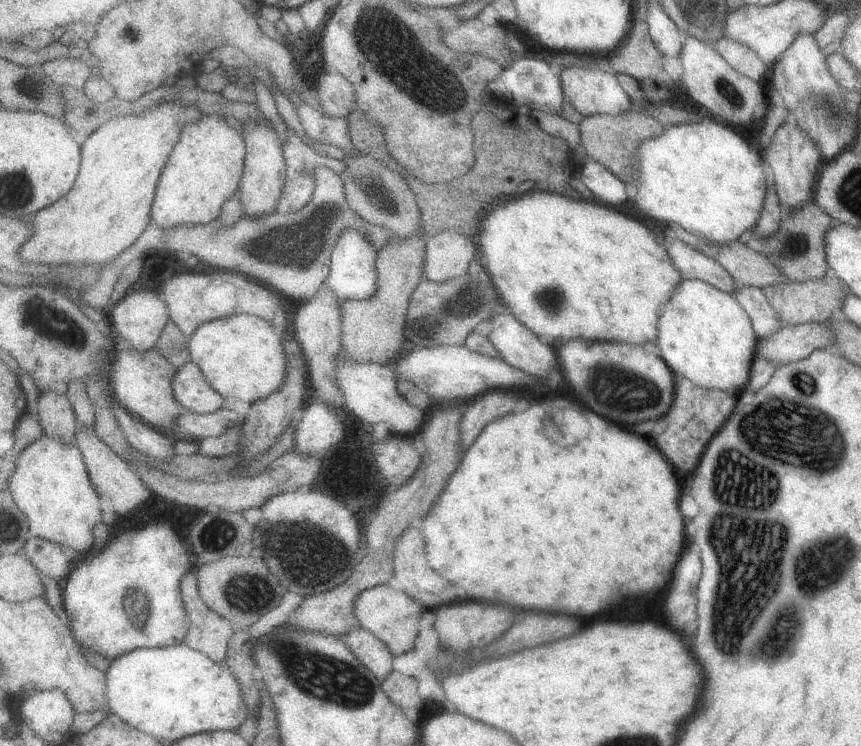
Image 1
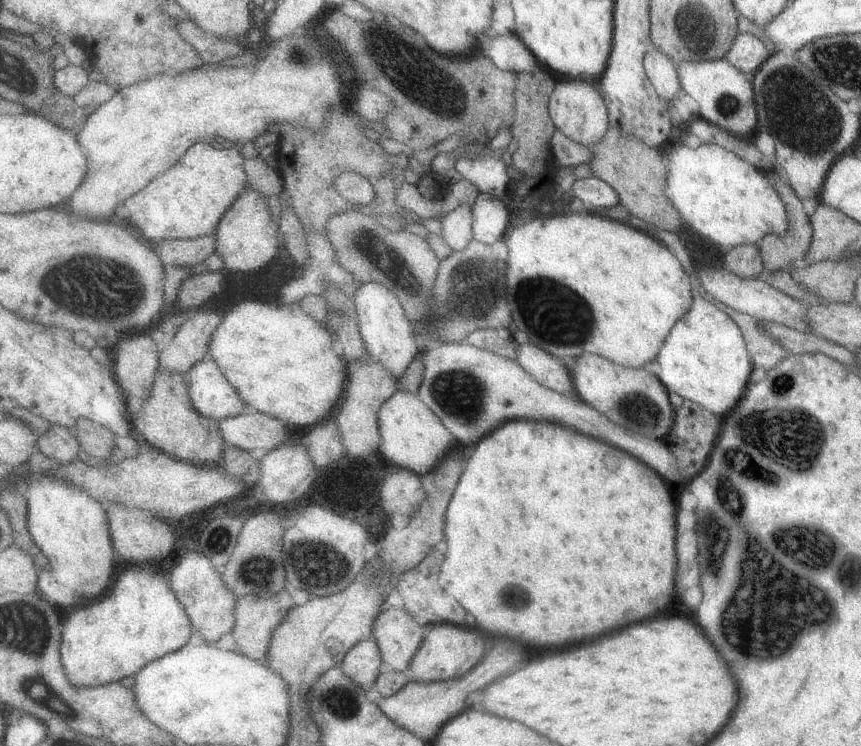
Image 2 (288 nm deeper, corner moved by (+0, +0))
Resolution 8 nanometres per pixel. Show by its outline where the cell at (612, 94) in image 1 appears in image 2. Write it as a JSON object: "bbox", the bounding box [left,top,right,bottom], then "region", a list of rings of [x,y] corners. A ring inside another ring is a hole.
{"bbox":[549,80,609,148],"region":[[[579,80],[559,82],[553,92],[549,110],[551,110],[551,118],[557,126],[557,132],[563,132],[565,136],[573,138],[577,144],[583,144],[589,148],[597,146],[609,132],[609,108],[599,90],[599,82],[597,84],[595,82],[587,84],[587,82],[579,82]]]}

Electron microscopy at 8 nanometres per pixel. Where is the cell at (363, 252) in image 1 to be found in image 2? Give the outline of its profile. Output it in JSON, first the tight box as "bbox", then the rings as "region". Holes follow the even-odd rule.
{"bbox":[355,282,421,382],"region":[[[367,282],[361,286],[361,290],[355,296],[357,308],[359,308],[359,322],[361,322],[361,334],[365,340],[365,346],[377,362],[381,362],[399,382],[411,364],[415,362],[417,352],[421,350],[417,328],[407,316],[407,310],[403,308],[403,302],[395,292],[391,292],[387,286],[377,282]]]}

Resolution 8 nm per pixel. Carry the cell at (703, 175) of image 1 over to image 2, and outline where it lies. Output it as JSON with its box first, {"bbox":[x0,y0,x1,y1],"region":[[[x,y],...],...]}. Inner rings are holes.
{"bbox":[663,142,785,246],"region":[[[679,142],[665,144],[663,152],[671,164],[667,176],[667,198],[683,214],[685,228],[719,246],[755,246],[763,236],[785,236],[785,204],[767,174],[743,158],[715,144],[701,144],[695,150]]]}

